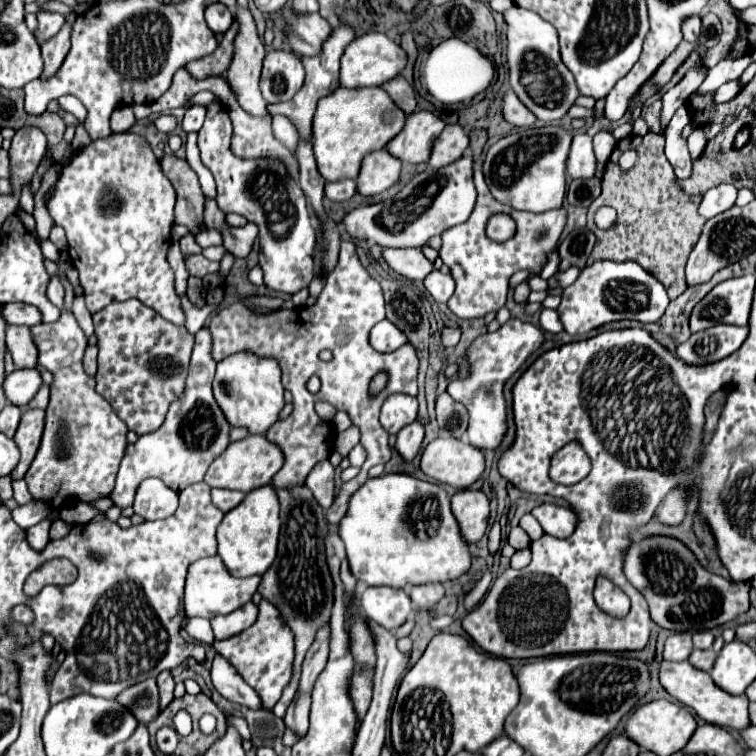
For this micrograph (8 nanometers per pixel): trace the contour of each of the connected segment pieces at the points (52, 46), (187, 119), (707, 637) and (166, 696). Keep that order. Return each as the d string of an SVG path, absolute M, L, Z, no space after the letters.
M63 25L53 39L41 45L41 55L43 55L41 79L49 79L59 71L59 65L65 61L65 55L69 51L69 35L71 35L71 25Z
M193 105L187 109L185 117L183 117L183 123L181 127L185 129L185 133L189 131L199 131L203 127L203 121L205 121L205 105Z
M701 631L701 633L695 633L693 635L693 645L697 649L709 649L713 645L713 633L711 631Z
M163 671L159 677L157 677L157 685L159 685L159 707L161 711L173 701L173 677L169 671Z

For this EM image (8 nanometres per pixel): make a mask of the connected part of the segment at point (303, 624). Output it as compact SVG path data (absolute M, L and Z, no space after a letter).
M301 485L295 489L277 489L279 501L281 501L281 537L279 537L279 549L277 557L263 575L263 581L259 585L259 593L263 599L275 603L285 623L291 627L295 635L295 663L293 663L293 677L287 683L287 689L283 689L281 699L273 707L273 713L277 717L285 715L287 705L291 703L297 683L299 683L299 669L303 663L303 657L307 649L311 647L311 641L315 641L315 633L319 631L319 625L327 625L331 619L333 609L333 577L329 573L329 565L325 559L325 535L327 535L327 523L323 509L313 499L311 491Z

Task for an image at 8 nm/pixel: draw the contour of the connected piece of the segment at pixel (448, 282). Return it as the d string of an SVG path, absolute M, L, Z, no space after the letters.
M435 269L433 273L429 273L423 283L425 283L427 291L431 293L431 297L433 297L437 303L447 303L449 297L453 295L453 291L455 291L455 281L453 281L453 277L451 277L451 275L443 275L443 273L437 271L437 269Z

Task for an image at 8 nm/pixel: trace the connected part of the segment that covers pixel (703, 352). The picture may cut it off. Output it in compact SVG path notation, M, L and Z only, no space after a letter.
M715 325L691 335L685 343L677 345L675 355L687 365L709 365L735 353L747 337L747 327Z

